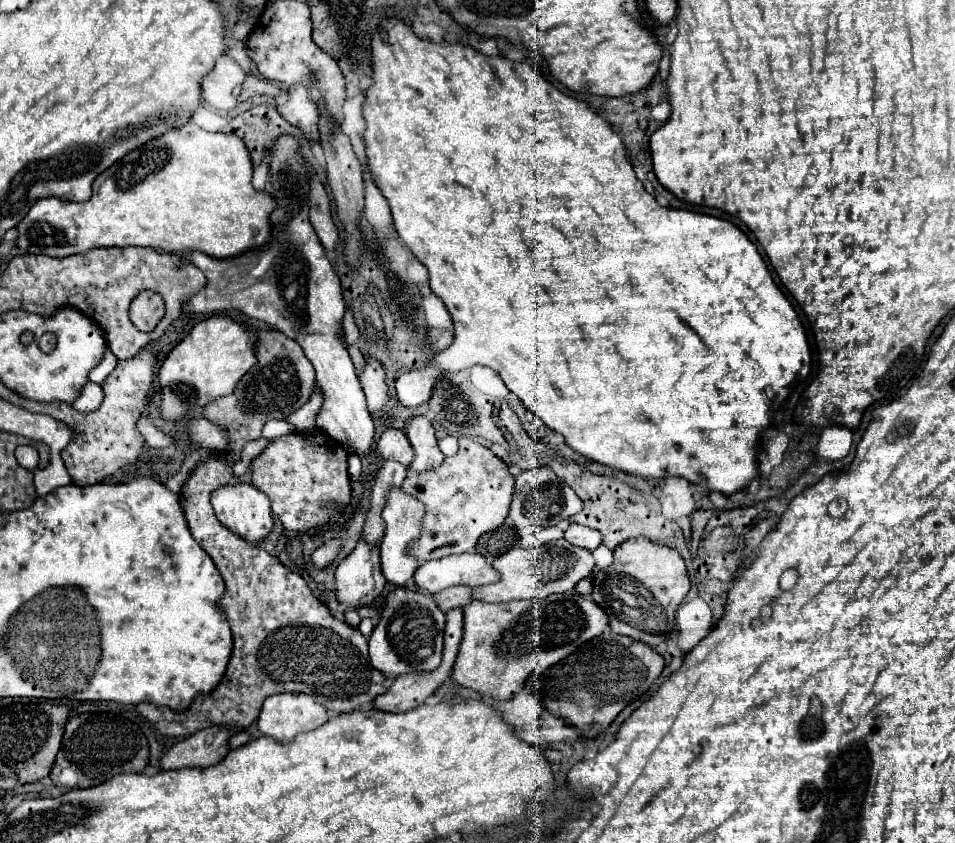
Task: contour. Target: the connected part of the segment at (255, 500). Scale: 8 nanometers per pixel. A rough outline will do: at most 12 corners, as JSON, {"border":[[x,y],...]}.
{"border":[[253,484],[211,494],[219,522],[247,542],[271,528],[269,498]]}

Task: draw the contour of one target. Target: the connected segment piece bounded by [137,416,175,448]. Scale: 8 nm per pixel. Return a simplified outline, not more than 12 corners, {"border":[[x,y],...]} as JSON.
{"border":[[145,416],[137,430],[151,448],[175,444],[169,434],[157,430]]}

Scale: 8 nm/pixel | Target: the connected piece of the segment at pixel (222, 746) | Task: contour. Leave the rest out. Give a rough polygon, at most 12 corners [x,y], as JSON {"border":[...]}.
{"border":[[207,728],[171,746],[161,770],[217,764],[229,750],[229,732]]}

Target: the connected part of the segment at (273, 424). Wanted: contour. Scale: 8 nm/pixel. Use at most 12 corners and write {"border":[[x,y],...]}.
{"border":[[285,420],[267,421],[262,437],[274,439],[294,432]]}

